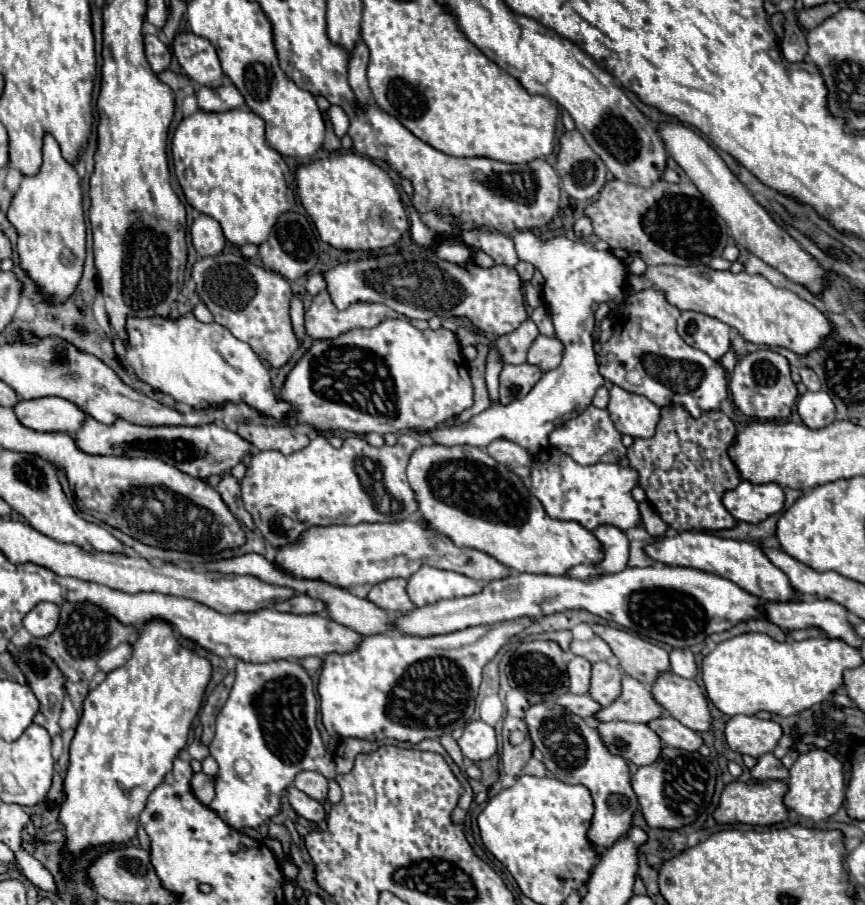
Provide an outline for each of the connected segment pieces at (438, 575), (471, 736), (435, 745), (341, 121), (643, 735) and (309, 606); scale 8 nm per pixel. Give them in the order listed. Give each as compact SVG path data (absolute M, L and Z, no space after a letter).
M422 566L416 574L408 578L406 590L414 606L422 608L426 604L436 604L438 600L478 594L482 586L476 580L458 572Z
M474 720L464 728L458 746L462 748L462 754L472 762L488 760L496 754L496 732L486 722Z
M424 740L424 742L420 742L420 744L416 744L414 748L416 748L416 750L430 750L430 752L438 752L438 754L442 754L442 756L444 756L444 760L446 760L446 762L448 762L448 764L450 764L450 766L454 768L454 772L456 772L456 774L460 774L460 780L464 782L464 786L466 786L466 788L470 790L470 784L468 784L468 780L466 780L466 778L462 776L462 772L460 772L460 770L458 770L456 766L454 766L454 762L452 762L452 758L448 756L448 752L444 750L444 746L442 746L442 744L438 742L438 740Z
M332 104L330 110L328 110L328 116L330 116L330 120L332 120L332 126L334 126L336 136L342 138L342 136L348 132L348 126L350 126L350 120L348 120L346 112L344 112L340 106Z
M600 722L596 728L612 754L636 766L654 764L662 752L662 740L658 740L658 734L648 724Z
M296 594L284 602L274 604L274 608L280 612L294 612L294 614L320 614L324 610L322 602L312 600L306 594Z

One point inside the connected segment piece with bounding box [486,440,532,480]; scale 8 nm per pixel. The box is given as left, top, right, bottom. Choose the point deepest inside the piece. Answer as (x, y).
(515, 457)

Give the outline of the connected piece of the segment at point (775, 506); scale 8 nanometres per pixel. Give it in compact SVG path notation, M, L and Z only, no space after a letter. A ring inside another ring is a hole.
M742 480L722 498L726 510L742 522L758 524L784 508L784 490L778 484L752 484Z

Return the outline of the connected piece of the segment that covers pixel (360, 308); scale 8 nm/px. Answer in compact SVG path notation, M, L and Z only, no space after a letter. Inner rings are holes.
M322 290L318 296L314 296L312 306L306 310L306 316L304 316L304 320L306 320L306 334L312 336L314 340L334 340L334 338L346 334L352 328L374 328L374 326L378 326L386 318L400 318L400 314L390 310L384 304L352 304L346 310L338 310L332 304L332 300L330 300L326 290Z

